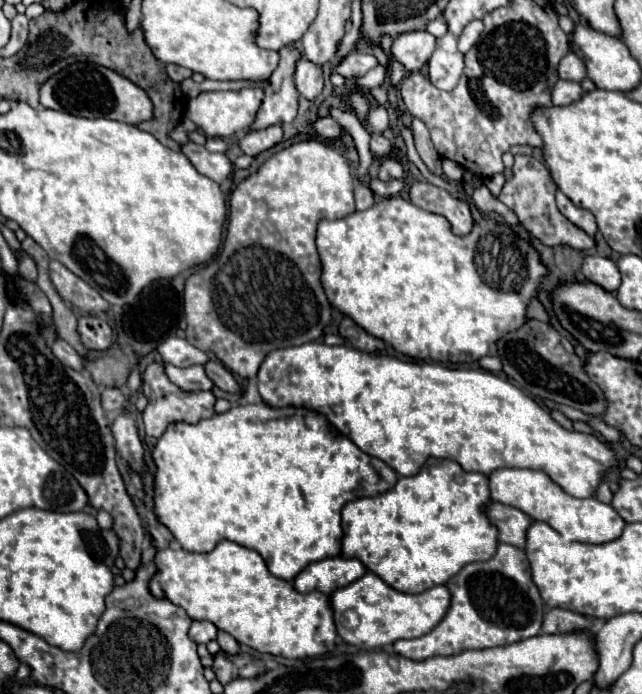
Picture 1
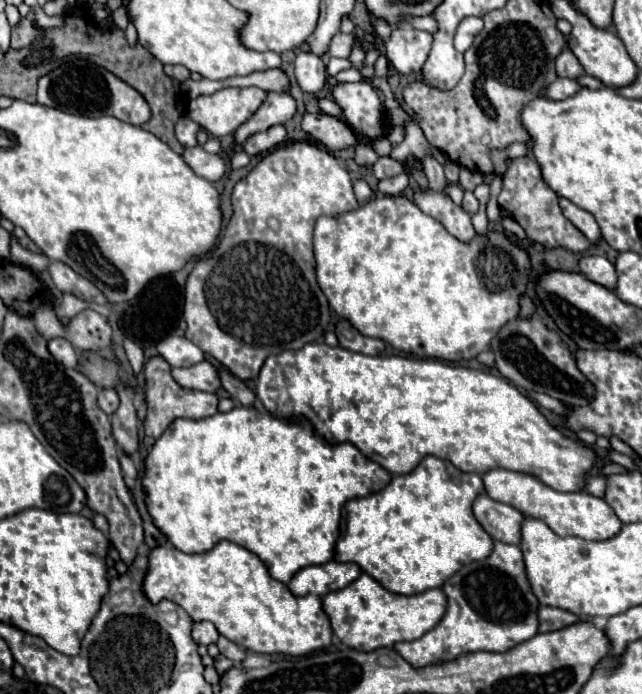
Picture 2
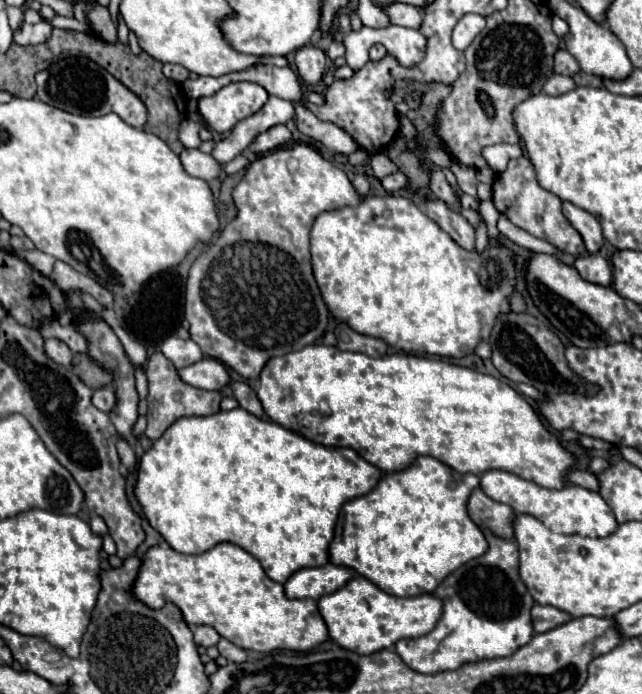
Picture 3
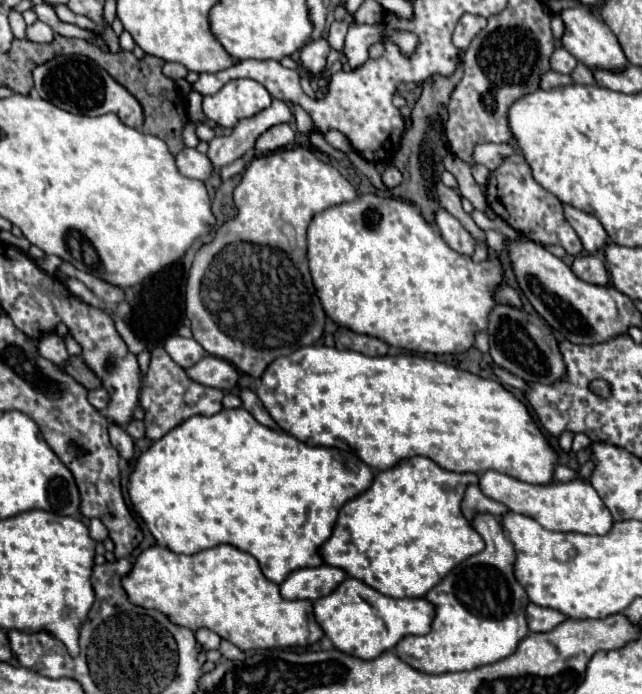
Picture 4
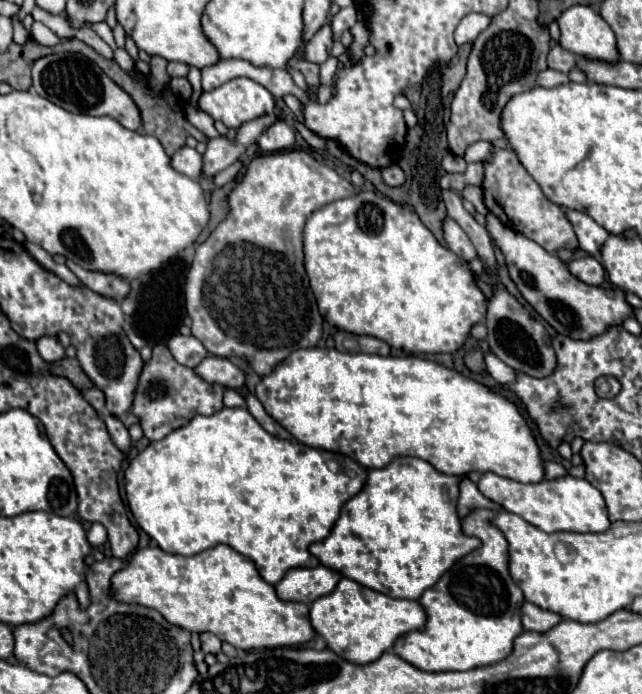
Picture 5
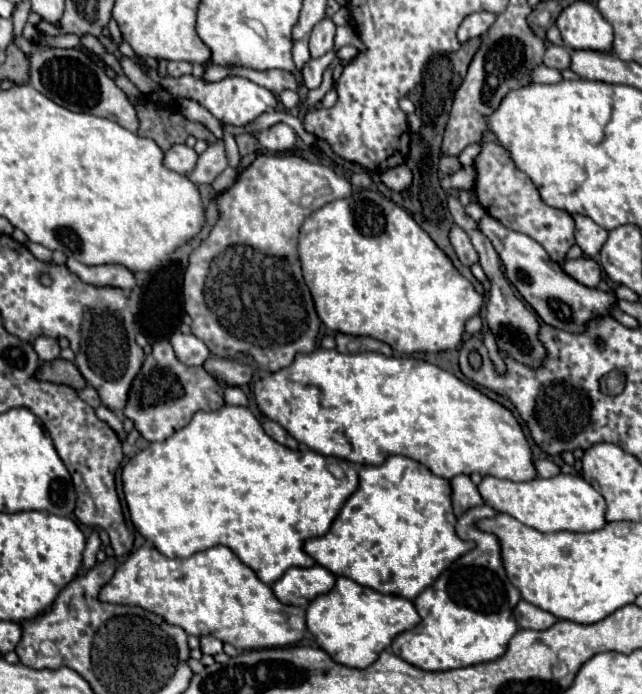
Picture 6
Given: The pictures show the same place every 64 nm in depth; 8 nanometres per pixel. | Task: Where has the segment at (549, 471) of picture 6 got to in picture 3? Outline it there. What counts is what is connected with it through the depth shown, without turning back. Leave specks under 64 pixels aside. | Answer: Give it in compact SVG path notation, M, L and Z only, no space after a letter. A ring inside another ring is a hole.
M574 470L568 474L568 480L582 486L582 488L588 488L588 490L594 490L598 492L600 490L600 482L596 478L596 474L590 474L590 472L582 472L582 470Z

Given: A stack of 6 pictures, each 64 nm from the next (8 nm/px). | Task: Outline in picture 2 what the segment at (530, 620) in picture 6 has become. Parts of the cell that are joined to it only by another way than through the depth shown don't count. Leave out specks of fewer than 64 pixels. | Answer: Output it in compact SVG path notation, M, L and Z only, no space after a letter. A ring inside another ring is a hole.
M542 606L538 610L538 620L540 620L540 632L554 632L580 622L576 614L562 608L550 608L550 606Z

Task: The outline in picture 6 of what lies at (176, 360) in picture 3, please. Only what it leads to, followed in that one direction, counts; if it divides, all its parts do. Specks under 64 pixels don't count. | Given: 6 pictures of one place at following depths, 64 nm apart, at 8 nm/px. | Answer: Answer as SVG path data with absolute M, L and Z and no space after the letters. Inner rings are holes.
M174 332L170 336L170 344L176 352L176 358L182 364L188 366L202 366L208 358L210 358L210 350L206 348L206 344L196 338L194 334L182 334L182 332Z

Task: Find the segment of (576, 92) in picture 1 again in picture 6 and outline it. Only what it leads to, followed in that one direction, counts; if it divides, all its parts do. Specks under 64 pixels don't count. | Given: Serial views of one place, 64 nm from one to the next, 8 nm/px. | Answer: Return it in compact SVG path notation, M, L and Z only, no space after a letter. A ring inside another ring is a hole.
M538 66L538 68L534 70L532 78L534 78L534 82L538 82L538 84L556 84L556 82L562 80L562 74L560 74L558 70L554 70L554 68Z

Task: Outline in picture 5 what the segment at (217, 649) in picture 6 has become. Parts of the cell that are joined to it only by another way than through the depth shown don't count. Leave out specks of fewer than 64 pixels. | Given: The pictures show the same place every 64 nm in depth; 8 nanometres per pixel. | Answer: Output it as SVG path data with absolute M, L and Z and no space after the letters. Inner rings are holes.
M202 632L200 634L200 642L202 642L202 652L204 654L208 654L208 652L212 652L212 654L218 654L220 652L220 638L218 636L214 636L214 634L210 634L210 632Z

